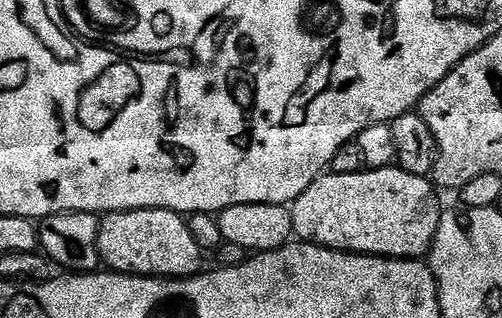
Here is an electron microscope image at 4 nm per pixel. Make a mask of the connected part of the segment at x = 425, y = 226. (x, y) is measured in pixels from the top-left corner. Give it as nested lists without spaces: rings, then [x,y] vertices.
[[[398,165],[374,169],[373,171],[365,169],[349,175],[325,173],[310,185],[310,189],[306,189],[306,193],[302,193],[296,198],[295,203],[291,204],[292,229],[297,240],[305,243],[317,243],[320,247],[329,247],[335,251],[350,251],[358,255],[383,255],[386,259],[420,259],[427,256],[428,252],[431,251],[432,242],[438,233],[442,206],[440,207],[440,199],[436,194],[438,194],[437,188],[425,176],[406,173]]]

